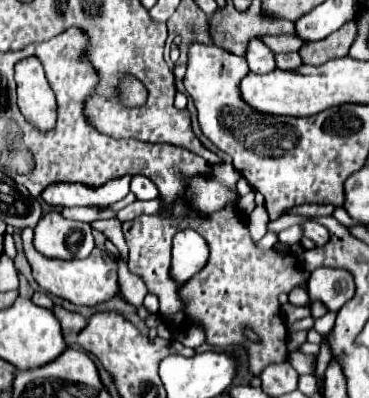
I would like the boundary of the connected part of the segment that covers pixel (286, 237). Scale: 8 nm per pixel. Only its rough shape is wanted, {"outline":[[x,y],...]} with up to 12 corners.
{"outline":[[290,226],[278,234],[281,244],[290,247],[299,243],[302,226]]}

